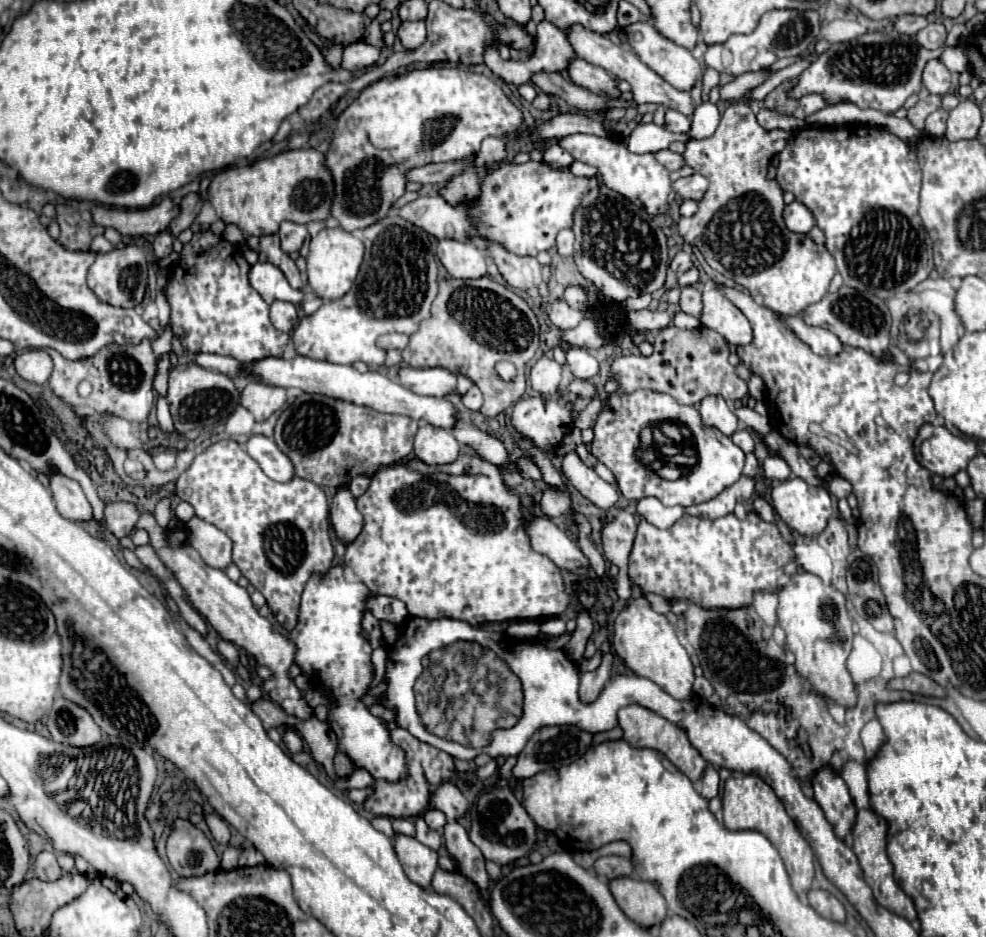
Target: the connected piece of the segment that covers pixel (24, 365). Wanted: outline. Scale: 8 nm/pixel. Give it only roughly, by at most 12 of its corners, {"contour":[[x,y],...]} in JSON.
{"contour":[[44,350],[20,352],[16,372],[34,384],[46,384],[52,358]]}

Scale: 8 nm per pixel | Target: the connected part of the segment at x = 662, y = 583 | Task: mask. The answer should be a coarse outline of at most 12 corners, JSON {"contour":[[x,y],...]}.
{"contour":[[748,512],[644,518],[628,576],[704,608],[776,592],[794,562]]}

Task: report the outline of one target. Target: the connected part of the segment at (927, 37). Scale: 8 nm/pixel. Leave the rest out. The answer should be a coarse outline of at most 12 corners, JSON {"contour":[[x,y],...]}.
{"contour":[[930,22],[916,34],[918,44],[936,50],[944,44],[946,30]]}

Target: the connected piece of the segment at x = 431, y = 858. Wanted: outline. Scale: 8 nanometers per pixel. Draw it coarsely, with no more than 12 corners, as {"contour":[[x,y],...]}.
{"contour":[[394,834],[406,876],[428,888],[438,854],[416,838]]}

